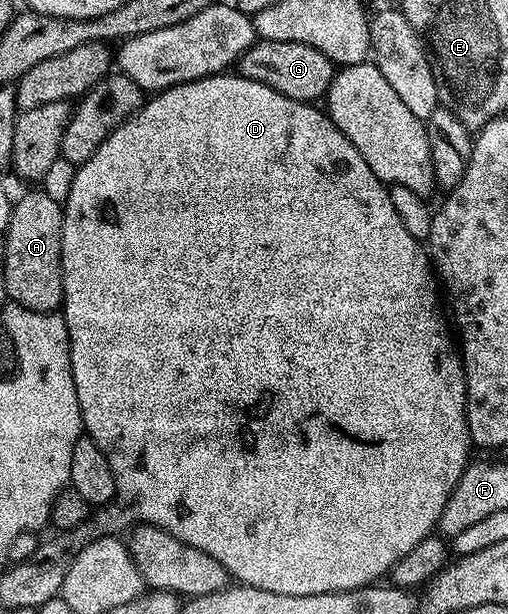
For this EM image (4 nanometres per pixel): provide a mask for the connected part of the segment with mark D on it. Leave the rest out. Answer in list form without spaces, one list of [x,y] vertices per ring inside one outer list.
[[[223,73],[223,74],[221,74],[221,75],[210,75],[210,76],[209,76],[209,77],[208,77],[208,78],[206,78],[206,79],[197,79],[197,80],[196,80],[196,81],[192,81],[192,82],[191,82],[191,83],[181,83],[181,84],[180,84],[180,85],[176,85],[176,86],[175,86],[175,87],[170,87],[170,88],[169,88],[169,89],[167,89],[167,90],[166,90],[166,91],[160,91],[160,92],[157,92],[157,94],[155,94],[155,95],[154,95],[154,96],[153,96],[153,97],[150,97],[150,98],[147,98],[147,99],[146,99],[146,100],[145,100],[145,102],[143,102],[143,104],[142,104],[142,108],[140,108],[140,110],[138,110],[138,111],[137,111],[137,113],[135,113],[135,115],[132,115],[132,116],[130,116],[130,118],[129,118],[129,119],[127,119],[127,120],[126,120],[126,122],[125,122],[125,123],[121,123],[121,124],[120,124],[120,126],[118,126],[118,127],[116,127],[116,128],[115,128],[115,129],[114,129],[114,131],[113,131],[113,133],[112,133],[112,134],[111,134],[111,135],[109,135],[109,136],[108,136],[108,138],[107,138],[107,139],[105,139],[105,140],[104,140],[104,142],[102,142],[102,143],[101,143],[101,145],[100,145],[100,146],[98,146],[98,148],[97,148],[97,149],[96,149],[96,153],[92,153],[92,157],[91,157],[91,158],[90,158],[90,159],[89,159],[89,160],[88,160],[88,161],[84,161],[84,162],[83,162],[83,163],[81,163],[81,165],[80,165],[80,166],[79,166],[79,167],[78,167],[78,168],[77,168],[77,170],[75,170],[75,173],[74,173],[74,180],[73,180],[73,181],[72,181],[72,189],[71,189],[71,190],[70,190],[70,191],[67,191],[67,192],[65,192],[65,195],[64,195],[64,206],[63,206],[63,209],[62,209],[62,306],[61,306],[61,308],[60,308],[60,313],[61,313],[61,315],[62,315],[62,316],[64,316],[64,317],[65,317],[65,319],[66,319],[66,328],[67,328],[67,329],[68,329],[68,337],[69,337],[69,338],[70,338],[70,360],[71,360],[71,361],[72,361],[72,377],[73,377],[73,378],[74,378],[74,380],[75,380],[75,381],[76,381],[76,397],[77,397],[77,398],[78,398],[78,404],[79,404],[79,405],[80,405],[80,413],[81,413],[81,414],[82,414],[82,426],[83,426],[83,428],[84,428],[84,431],[85,431],[85,434],[86,434],[86,435],[87,435],[87,436],[88,436],[88,437],[89,437],[89,438],[90,438],[90,439],[91,439],[91,441],[92,441],[92,442],[94,442],[94,443],[95,443],[95,445],[96,445],[96,446],[97,446],[97,447],[98,447],[98,448],[99,448],[99,449],[100,449],[100,453],[104,453],[104,457],[108,457],[108,465],[112,465],[112,477],[113,477],[113,478],[114,478],[114,480],[115,480],[115,481],[116,481],[116,489],[117,489],[117,490],[118,490],[118,494],[117,494],[117,498],[118,498],[118,499],[119,499],[119,500],[121,500],[121,499],[123,499],[123,501],[124,501],[124,502],[126,502],[126,503],[127,503],[127,505],[128,505],[128,506],[130,506],[130,507],[131,507],[131,509],[132,509],[132,510],[134,510],[134,511],[135,511],[135,513],[136,513],[136,514],[138,514],[138,515],[139,515],[139,517],[140,517],[140,518],[142,518],[142,519],[139,519],[139,520],[141,520],[141,522],[142,522],[142,523],[143,523],[143,524],[146,524],[146,525],[149,525],[149,526],[151,526],[151,527],[159,527],[159,528],[160,528],[160,529],[164,529],[164,530],[165,530],[165,531],[167,531],[167,532],[168,532],[168,533],[172,533],[172,537],[176,537],[176,538],[177,538],[177,539],[179,539],[179,540],[180,540],[180,542],[182,542],[182,543],[183,543],[183,544],[184,544],[184,545],[192,545],[192,549],[200,549],[200,550],[201,550],[201,551],[203,551],[203,552],[204,552],[204,553],[208,553],[208,557],[216,557],[216,561],[220,561],[220,565],[224,565],[224,569],[225,569],[225,570],[226,570],[226,571],[227,571],[227,572],[228,572],[228,574],[229,574],[229,575],[231,575],[231,577],[233,577],[233,578],[234,578],[234,579],[235,579],[235,580],[237,580],[237,582],[238,582],[238,583],[239,583],[239,584],[242,584],[242,585],[245,585],[245,586],[248,586],[248,587],[255,587],[255,588],[256,588],[256,589],[264,589],[264,590],[265,590],[265,591],[267,591],[267,592],[268,592],[268,593],[284,593],[284,594],[285,594],[285,595],[319,595],[319,594],[320,594],[320,593],[332,593],[332,592],[333,592],[333,591],[354,591],[354,590],[355,590],[355,589],[357,589],[357,588],[358,588],[358,587],[368,587],[368,586],[371,586],[371,585],[374,585],[374,584],[377,584],[377,583],[378,583],[378,582],[379,582],[379,580],[381,580],[381,579],[378,579],[378,578],[380,578],[380,577],[381,577],[381,575],[382,575],[382,578],[383,578],[383,576],[385,576],[385,575],[386,575],[386,574],[387,574],[387,573],[389,573],[389,572],[390,572],[390,570],[391,570],[391,569],[392,569],[392,565],[396,565],[396,561],[400,561],[400,557],[404,557],[404,553],[408,553],[408,552],[409,552],[409,551],[410,551],[410,550],[411,550],[411,549],[412,549],[412,548],[414,548],[414,547],[415,547],[415,546],[416,546],[416,545],[420,545],[420,541],[424,541],[424,540],[425,540],[425,539],[426,539],[426,538],[427,538],[427,537],[428,537],[428,536],[430,536],[430,534],[431,534],[431,533],[432,533],[432,532],[433,532],[433,531],[434,531],[434,530],[435,530],[435,528],[437,528],[437,525],[438,525],[438,518],[439,518],[439,517],[440,517],[440,513],[444,513],[444,505],[448,505],[448,497],[449,497],[449,496],[450,496],[450,494],[451,494],[451,493],[452,493],[452,489],[453,489],[453,488],[454,488],[454,487],[455,487],[455,486],[456,486],[456,485],[457,485],[457,484],[458,484],[458,482],[459,482],[459,481],[460,481],[460,477],[461,477],[461,476],[462,476],[462,474],[464,474],[464,472],[466,472],[466,469],[467,469],[467,466],[468,466],[468,460],[469,460],[469,459],[470,459],[470,458],[471,458],[471,456],[470,456],[470,457],[469,457],[469,455],[470,455],[470,451],[471,451],[471,452],[472,452],[472,444],[471,444],[471,441],[470,441],[470,430],[469,430],[469,429],[468,429],[468,421],[467,421],[467,420],[466,420],[466,374],[465,374],[465,373],[464,373],[464,369],[463,369],[463,368],[462,368],[462,357],[461,357],[461,354],[460,354],[460,351],[459,351],[459,348],[458,348],[458,347],[457,347],[457,346],[456,346],[456,339],[455,339],[455,336],[454,336],[454,339],[453,339],[453,337],[452,337],[452,336],[450,336],[450,331],[449,331],[449,329],[448,329],[448,328],[446,328],[446,319],[445,319],[445,317],[444,317],[444,316],[442,316],[442,307],[441,307],[441,305],[440,305],[440,304],[438,304],[438,295],[439,295],[439,299],[440,299],[440,283],[439,283],[439,280],[438,280],[438,279],[437,279],[437,278],[436,278],[436,272],[435,272],[435,270],[434,270],[434,268],[433,268],[433,266],[432,266],[432,263],[431,263],[431,260],[430,260],[430,259],[429,259],[429,258],[428,258],[428,251],[427,251],[427,248],[426,248],[426,247],[425,247],[425,246],[423,246],[423,244],[422,244],[422,243],[421,243],[421,242],[419,242],[419,240],[417,240],[417,239],[414,239],[414,238],[413,238],[413,237],[412,237],[412,233],[408,233],[408,229],[404,229],[404,225],[403,225],[403,223],[402,223],[402,222],[400,222],[400,216],[399,216],[399,215],[398,215],[398,214],[397,214],[397,213],[396,213],[396,209],[395,209],[395,207],[393,207],[393,205],[392,205],[392,197],[391,197],[391,196],[390,196],[390,187],[389,187],[389,186],[387,186],[387,184],[385,184],[385,183],[383,183],[383,182],[382,182],[382,180],[380,180],[380,179],[378,179],[378,178],[377,178],[377,177],[376,177],[376,173],[372,173],[372,169],[368,169],[368,161],[364,161],[364,157],[360,157],[360,153],[359,153],[359,152],[358,152],[358,150],[357,150],[357,149],[355,149],[355,148],[354,148],[354,146],[353,146],[353,145],[352,145],[352,141],[348,141],[348,137],[344,137],[344,133],[340,133],[340,129],[339,129],[339,128],[338,128],[338,127],[337,127],[337,126],[336,126],[336,124],[334,124],[334,122],[333,122],[333,121],[331,121],[331,120],[330,120],[330,116],[329,116],[329,114],[327,114],[327,112],[326,112],[326,111],[325,111],[325,110],[322,110],[322,109],[319,109],[319,111],[317,111],[317,109],[316,109],[316,108],[317,108],[317,106],[314,106],[314,105],[311,105],[311,104],[308,104],[308,103],[301,103],[301,102],[300,102],[300,101],[296,101],[296,100],[295,100],[295,99],[293,99],[293,98],[292,98],[292,97],[284,97],[284,96],[283,96],[283,95],[281,95],[281,93],[280,93],[280,92],[278,92],[278,91],[277,91],[277,90],[276,90],[276,89],[272,89],[272,88],[271,88],[271,87],[269,87],[269,86],[268,86],[268,85],[264,85],[264,84],[263,84],[263,83],[261,83],[261,82],[260,82],[260,81],[252,81],[252,80],[251,80],[251,79],[246,79],[246,78],[244,78],[244,77],[243,77],[243,75],[240,75],[240,74],[237,74],[237,73]]]

